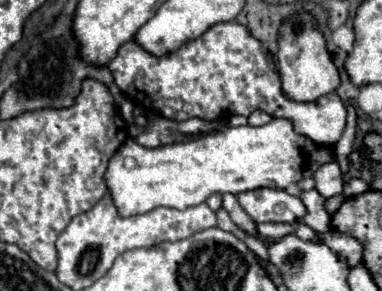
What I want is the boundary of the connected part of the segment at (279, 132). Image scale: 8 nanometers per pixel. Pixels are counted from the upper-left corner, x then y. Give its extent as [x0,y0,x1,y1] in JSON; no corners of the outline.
[104,118,334,216]

